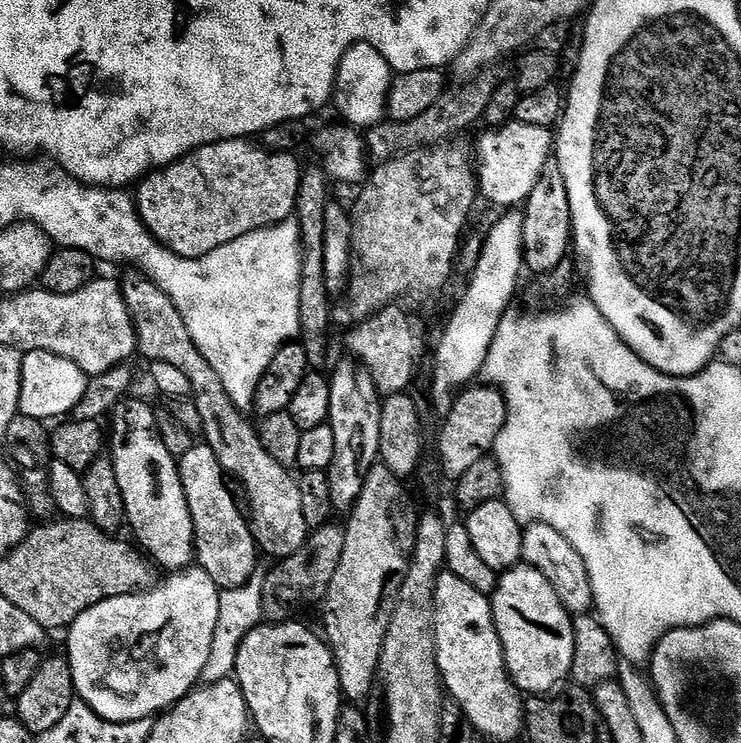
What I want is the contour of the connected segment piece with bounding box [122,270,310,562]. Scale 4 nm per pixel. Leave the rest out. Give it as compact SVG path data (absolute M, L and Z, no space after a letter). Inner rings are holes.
M132 270L122 280L124 301L136 331L136 347L139 355L145 356L148 362L161 360L170 362L177 370L182 370L186 378L190 378L192 387L191 399L195 401L202 416L203 439L218 454L218 462L229 477L237 476L244 483L244 492L248 495L246 515L252 526L259 551L273 556L279 562L290 558L290 554L298 554L307 542L310 529L302 510L302 494L297 477L284 468L262 446L257 429L247 420L245 413L230 402L230 394L226 394L226 386L222 386L222 378L214 374L214 366L206 362L204 355L194 346L190 338L190 330L186 330L186 322L182 322L182 314L178 314L178 306L170 302L170 298L154 281L139 271Z

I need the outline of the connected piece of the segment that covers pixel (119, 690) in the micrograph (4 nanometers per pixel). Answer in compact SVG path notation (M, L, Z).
M189 566L184 571L169 575L167 578L169 580L165 584L157 583L147 590L131 592L129 596L119 596L98 602L90 610L78 614L76 621L67 629L68 651L66 651L66 657L72 668L75 695L83 703L88 704L90 710L94 710L94 714L98 714L104 720L115 724L133 724L135 720L146 720L157 714L163 714L201 683L204 667L210 658L211 648L214 646L214 636L218 625L219 598L222 590L216 585L214 578L210 578L210 574L206 574L206 570L202 570L199 566Z

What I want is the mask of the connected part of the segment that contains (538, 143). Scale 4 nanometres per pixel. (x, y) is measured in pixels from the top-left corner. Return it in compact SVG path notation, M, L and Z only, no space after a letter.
M519 122L488 131L480 140L478 192L483 199L485 196L490 203L497 204L500 210L512 210L527 201L534 186L538 186L544 176L554 156L554 136L547 128Z

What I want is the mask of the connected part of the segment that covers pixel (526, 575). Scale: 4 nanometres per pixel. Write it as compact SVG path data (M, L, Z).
M521 562L499 577L490 599L508 673L521 693L548 694L563 685L572 671L576 631L572 625L573 613L560 601L552 583L537 568Z

